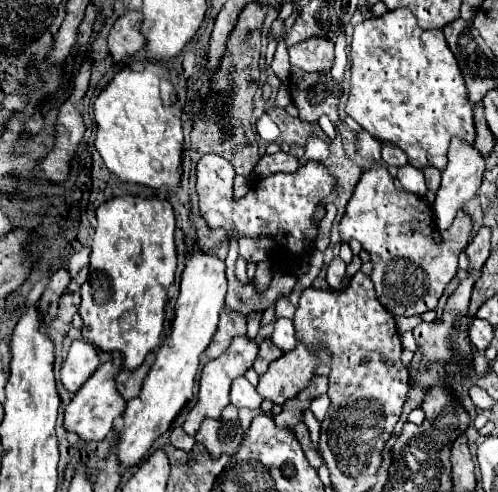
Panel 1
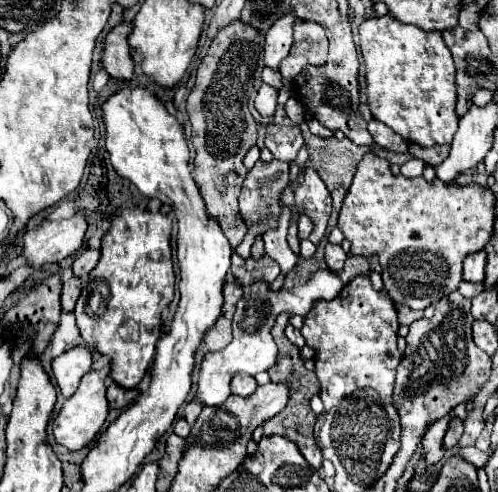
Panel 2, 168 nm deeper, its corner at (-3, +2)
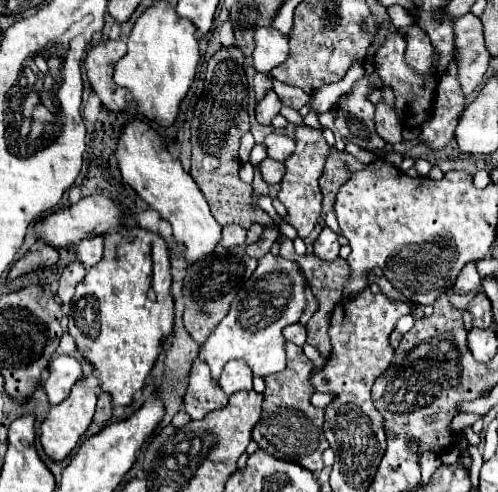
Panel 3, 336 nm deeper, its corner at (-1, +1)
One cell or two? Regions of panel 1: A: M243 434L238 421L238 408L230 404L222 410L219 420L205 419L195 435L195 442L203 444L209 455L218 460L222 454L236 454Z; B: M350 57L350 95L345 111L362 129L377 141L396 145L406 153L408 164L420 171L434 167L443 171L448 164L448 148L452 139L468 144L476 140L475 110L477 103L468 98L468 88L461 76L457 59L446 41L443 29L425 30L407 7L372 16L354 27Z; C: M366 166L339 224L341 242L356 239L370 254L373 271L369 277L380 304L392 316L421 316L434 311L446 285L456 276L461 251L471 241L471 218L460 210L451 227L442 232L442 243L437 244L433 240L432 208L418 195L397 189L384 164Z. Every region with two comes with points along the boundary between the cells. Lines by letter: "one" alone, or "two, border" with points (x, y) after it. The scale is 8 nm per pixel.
A: one
B: one
C: one

